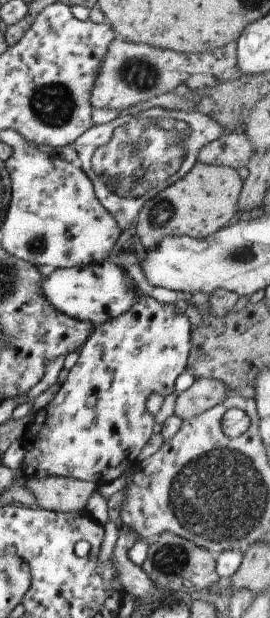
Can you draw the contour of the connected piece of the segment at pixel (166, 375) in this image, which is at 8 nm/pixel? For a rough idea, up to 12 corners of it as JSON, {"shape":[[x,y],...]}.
{"shape":[[140,291],[21,439],[26,479],[102,486],[153,435],[192,346]]}

